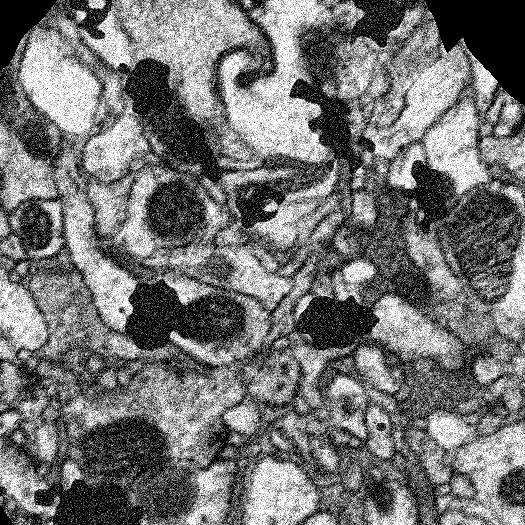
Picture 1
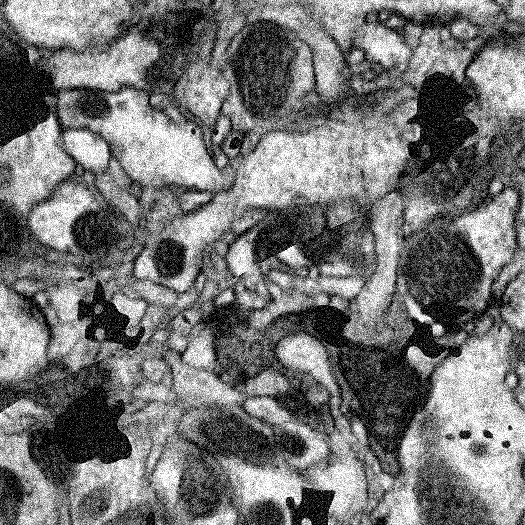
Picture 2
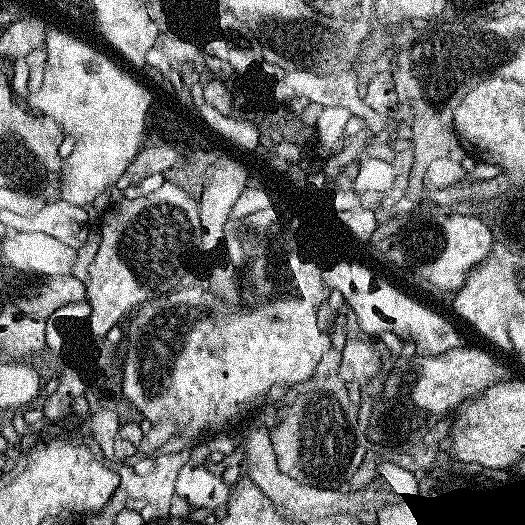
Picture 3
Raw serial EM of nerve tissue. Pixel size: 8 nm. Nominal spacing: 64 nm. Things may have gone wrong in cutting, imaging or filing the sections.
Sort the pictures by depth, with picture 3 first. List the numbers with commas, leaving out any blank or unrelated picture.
3, 2, 1

